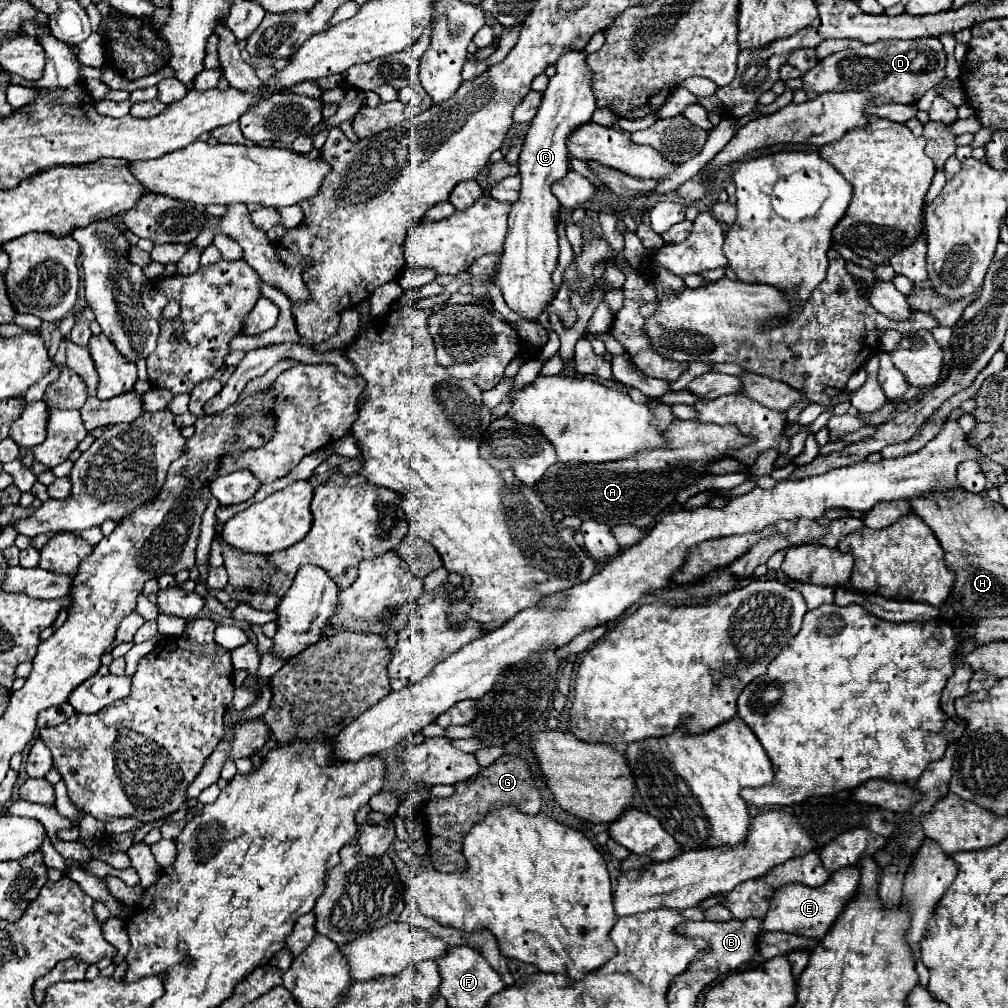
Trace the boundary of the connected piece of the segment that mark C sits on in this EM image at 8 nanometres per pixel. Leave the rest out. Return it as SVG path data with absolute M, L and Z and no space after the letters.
M565 52L565 56L557 60L557 74L549 80L549 86L543 92L541 106L531 122L519 156L519 174L523 184L519 200L513 204L509 214L509 232L495 280L499 282L507 306L529 320L535 320L543 312L543 308L553 300L555 292L551 284L551 272L555 270L559 256L555 226L561 204L553 196L551 186L569 172L569 136L579 126L589 122L597 108L589 84L589 68L585 68L585 58L585 52Z

